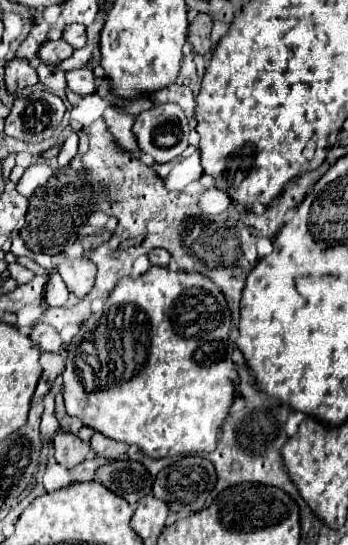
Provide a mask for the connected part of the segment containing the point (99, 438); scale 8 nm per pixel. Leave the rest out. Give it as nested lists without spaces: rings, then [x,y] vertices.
[[[93,433],[89,445],[91,445],[91,449],[93,449],[99,457],[105,457],[105,459],[109,459],[109,461],[117,461],[117,459],[119,459],[121,455],[125,455],[127,449],[129,449],[129,445],[119,443],[119,441],[113,441],[113,439],[107,439],[107,437],[101,435],[101,433]]]

